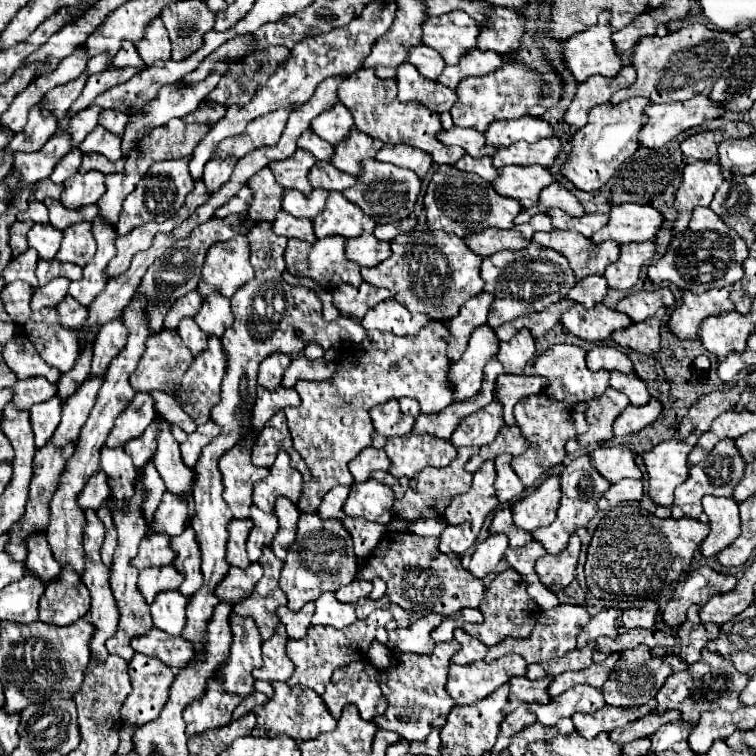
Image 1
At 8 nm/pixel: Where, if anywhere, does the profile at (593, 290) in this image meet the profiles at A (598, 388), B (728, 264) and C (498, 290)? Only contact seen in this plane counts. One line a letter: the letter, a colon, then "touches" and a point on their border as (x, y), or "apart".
A: apart
B: apart
C: touches (571, 288)

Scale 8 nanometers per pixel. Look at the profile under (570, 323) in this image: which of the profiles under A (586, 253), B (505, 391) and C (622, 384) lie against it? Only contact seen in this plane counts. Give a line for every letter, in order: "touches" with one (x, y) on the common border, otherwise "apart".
A: apart
B: apart
C: apart

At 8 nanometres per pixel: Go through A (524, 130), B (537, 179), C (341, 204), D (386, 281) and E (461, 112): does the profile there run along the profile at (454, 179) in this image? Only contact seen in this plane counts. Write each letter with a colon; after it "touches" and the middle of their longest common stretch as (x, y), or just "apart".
A: apart
B: touches (505, 196)
C: apart
D: touches (445, 232)
E: apart

